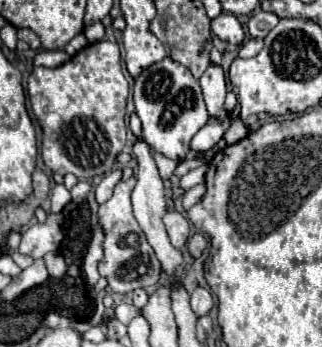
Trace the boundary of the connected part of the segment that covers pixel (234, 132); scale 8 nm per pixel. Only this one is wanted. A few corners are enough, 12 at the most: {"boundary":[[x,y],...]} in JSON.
{"boundary":[[235,120],[225,134],[225,142],[231,144],[247,136],[247,126]]}

